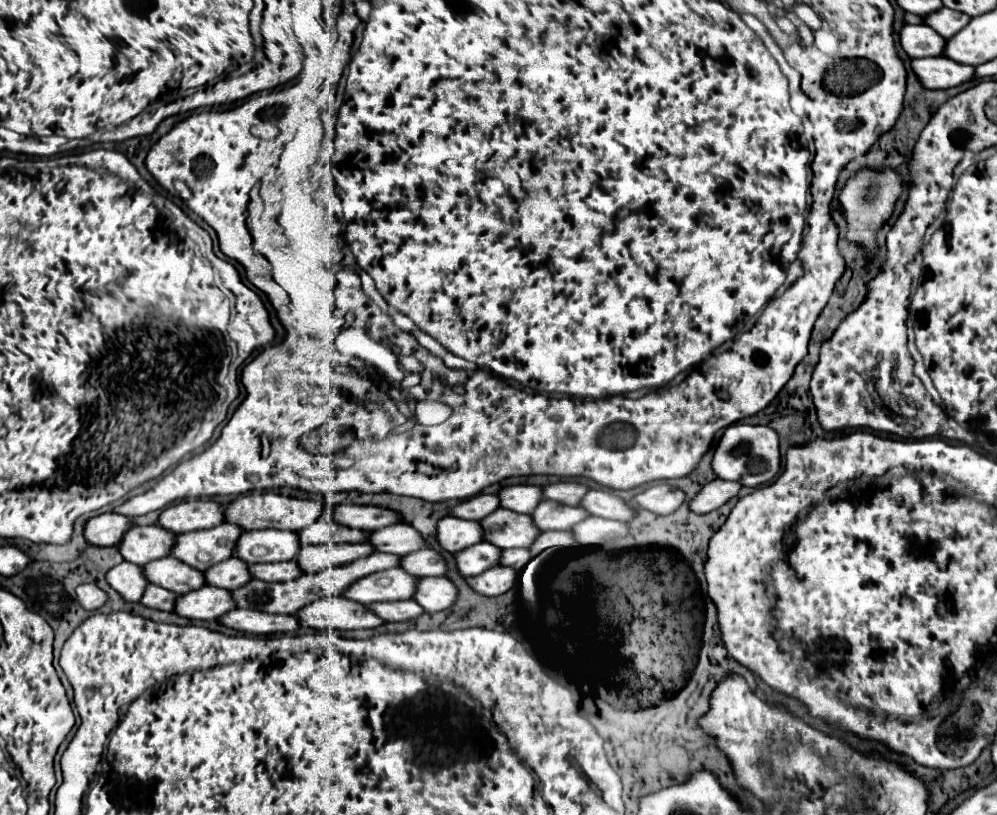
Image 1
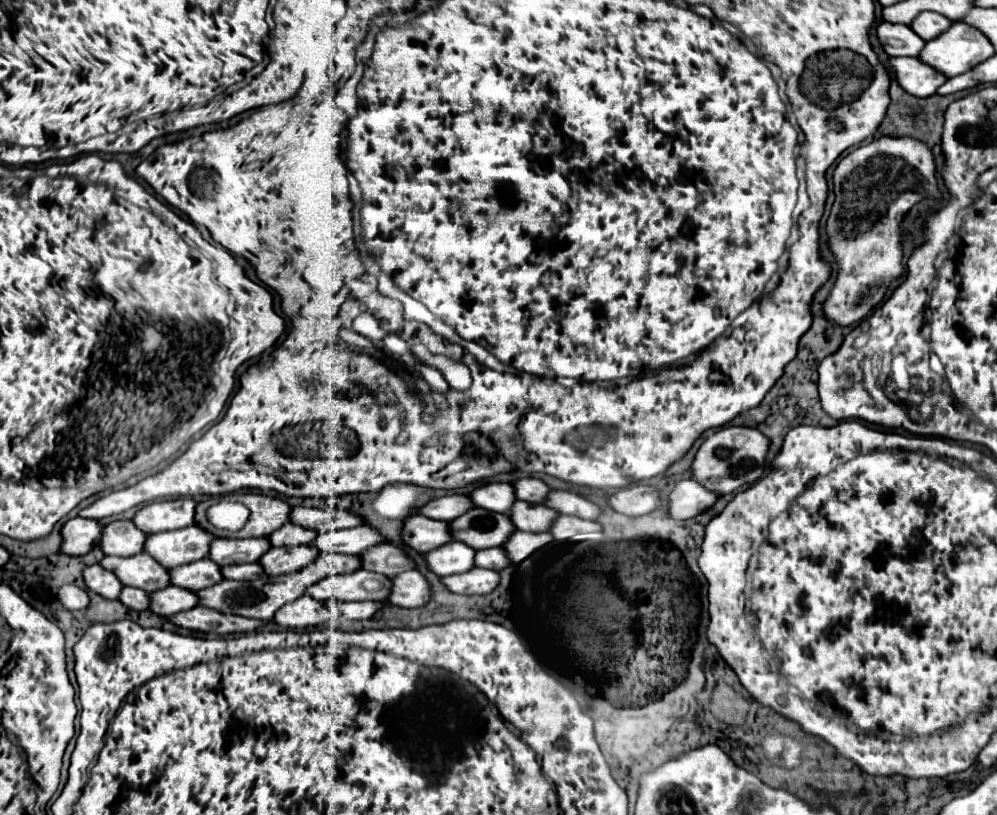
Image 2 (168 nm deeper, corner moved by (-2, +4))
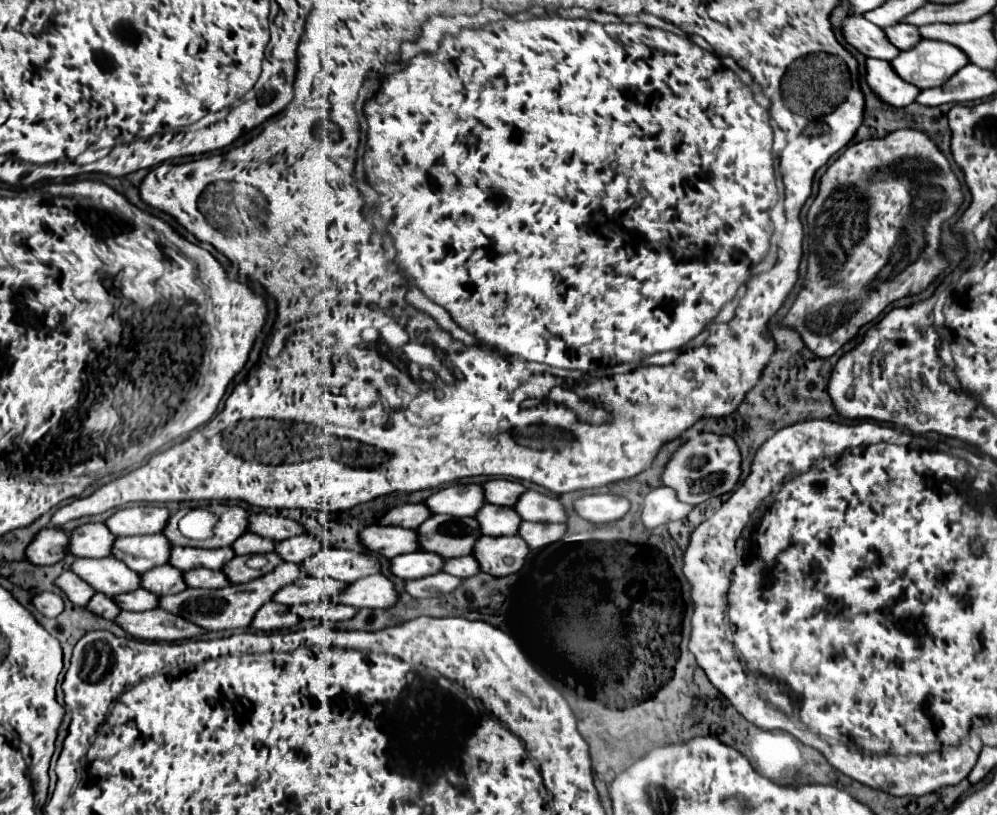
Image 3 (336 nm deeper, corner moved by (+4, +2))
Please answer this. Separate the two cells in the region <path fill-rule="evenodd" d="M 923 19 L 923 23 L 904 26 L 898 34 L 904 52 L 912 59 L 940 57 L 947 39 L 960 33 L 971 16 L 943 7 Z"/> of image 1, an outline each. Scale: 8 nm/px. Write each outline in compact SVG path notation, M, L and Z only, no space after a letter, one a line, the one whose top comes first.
M941 8L936 12L931 12L923 18L923 24L936 31L936 34L941 34L945 39L952 38L952 35L960 33L964 26L970 22L971 16L950 10L950 8Z
M926 24L906 25L898 34L904 52L912 59L940 57L947 39Z

